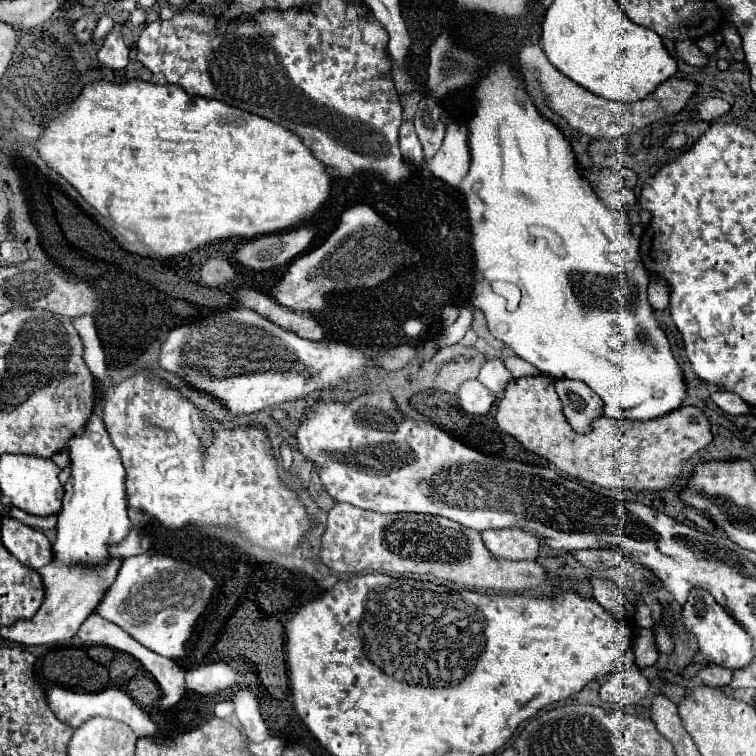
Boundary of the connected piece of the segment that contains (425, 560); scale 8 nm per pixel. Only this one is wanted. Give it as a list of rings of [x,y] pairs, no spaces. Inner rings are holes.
[[[337,503],[327,515],[327,529],[321,535],[319,559],[337,573],[367,573],[367,571],[387,571],[391,575],[407,575],[407,573],[423,573],[433,575],[439,581],[451,581],[457,585],[465,585],[467,589],[493,589],[493,591],[523,591],[533,589],[545,579],[545,571],[535,561],[507,561],[493,557],[481,541],[479,531],[465,529],[463,525],[449,521],[437,515],[417,515],[417,513],[375,513],[357,509],[347,503]]]

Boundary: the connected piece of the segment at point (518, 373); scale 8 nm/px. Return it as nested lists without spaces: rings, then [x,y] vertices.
[[[505,357],[503,365],[509,369],[509,373],[517,379],[517,377],[529,377],[529,375],[539,375],[537,369],[533,369],[533,365],[529,365],[527,361],[523,361],[521,357]]]

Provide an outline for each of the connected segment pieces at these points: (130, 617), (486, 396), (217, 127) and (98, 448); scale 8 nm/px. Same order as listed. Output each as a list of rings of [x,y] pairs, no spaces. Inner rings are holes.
[[[147,551],[123,561],[115,583],[107,589],[95,613],[119,625],[135,641],[167,659],[183,659],[197,619],[207,609],[215,581],[199,567],[177,561],[169,555]]]
[[[465,381],[459,389],[459,405],[471,415],[485,415],[495,401],[495,393],[479,381]]]
[[[97,79],[89,85],[85,85],[83,91],[79,93],[79,97],[67,107],[65,113],[59,113],[59,115],[43,121],[43,131],[41,131],[39,139],[35,141],[35,149],[37,149],[39,157],[47,163],[47,167],[57,171],[91,207],[95,207],[99,211],[101,217],[103,217],[103,207],[107,207],[109,223],[127,241],[143,243],[147,249],[151,249],[151,253],[155,257],[161,257],[161,259],[189,253],[191,249],[217,241],[217,239],[229,239],[229,237],[251,239],[251,237],[257,237],[263,233],[297,227],[299,223],[307,223],[319,211],[319,207],[329,199],[329,193],[331,193],[331,175],[325,169],[325,165],[321,165],[309,153],[309,149],[305,149],[305,145],[301,145],[299,137],[293,137],[293,133],[287,133],[287,129],[281,129],[281,125],[277,125],[273,121],[265,121],[263,117],[257,117],[253,113],[233,109],[233,107],[225,105],[223,101],[205,101],[203,97],[191,99],[177,85],[155,85],[155,83],[147,83],[141,79],[127,81],[121,85],[105,81],[105,79]]]
[[[97,413],[89,417],[83,435],[75,435],[69,441],[69,459],[71,477],[65,483],[63,509],[57,515],[57,541],[53,543],[55,561],[67,565],[105,565],[109,559],[107,543],[125,539],[133,525],[127,515],[125,469]]]

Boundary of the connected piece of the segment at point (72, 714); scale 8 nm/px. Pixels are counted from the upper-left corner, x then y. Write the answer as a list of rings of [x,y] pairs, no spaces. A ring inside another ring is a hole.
[[[51,687],[51,689],[47,689],[45,695],[47,695],[47,703],[49,703],[51,711],[55,713],[55,717],[73,729],[77,729],[89,717],[103,715],[103,717],[111,717],[111,719],[119,719],[119,721],[127,723],[137,733],[137,737],[149,737],[157,731],[151,717],[141,707],[137,707],[135,701],[125,691],[119,691],[119,689],[105,689],[99,693],[73,693],[63,687]]]

